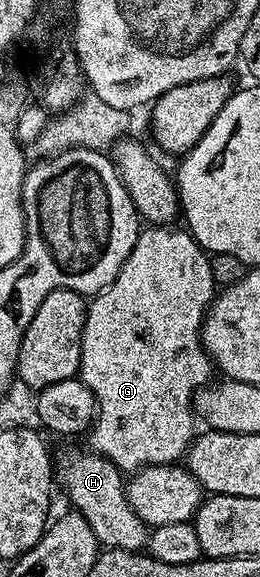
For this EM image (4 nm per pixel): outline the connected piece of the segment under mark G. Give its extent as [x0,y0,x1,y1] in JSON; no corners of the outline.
[78,226,218,472]

